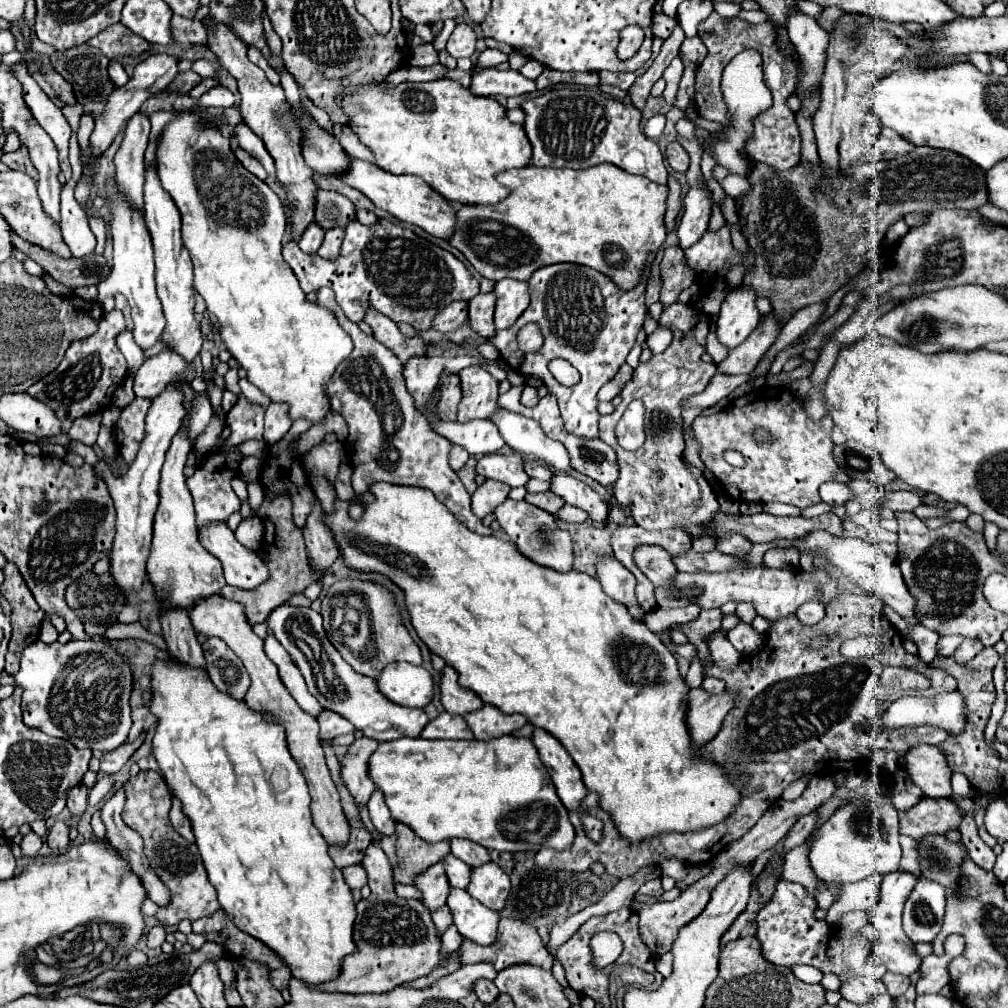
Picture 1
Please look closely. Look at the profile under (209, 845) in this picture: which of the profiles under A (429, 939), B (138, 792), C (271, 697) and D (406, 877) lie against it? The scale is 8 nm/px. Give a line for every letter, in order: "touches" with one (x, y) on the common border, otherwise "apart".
A: touches (347, 954)
B: touches (207, 874)
C: touches (296, 764)
D: apart

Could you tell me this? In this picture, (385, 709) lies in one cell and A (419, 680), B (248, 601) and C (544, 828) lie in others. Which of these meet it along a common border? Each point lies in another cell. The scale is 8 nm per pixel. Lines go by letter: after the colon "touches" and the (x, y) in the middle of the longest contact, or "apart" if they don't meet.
A: touches (392, 700)
B: touches (274, 609)
C: touches (400, 738)

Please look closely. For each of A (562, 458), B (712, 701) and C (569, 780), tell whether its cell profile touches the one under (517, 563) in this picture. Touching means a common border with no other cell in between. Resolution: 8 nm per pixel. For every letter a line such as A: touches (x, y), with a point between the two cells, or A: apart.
A: apart
B: touches (686, 723)
C: touches (568, 754)

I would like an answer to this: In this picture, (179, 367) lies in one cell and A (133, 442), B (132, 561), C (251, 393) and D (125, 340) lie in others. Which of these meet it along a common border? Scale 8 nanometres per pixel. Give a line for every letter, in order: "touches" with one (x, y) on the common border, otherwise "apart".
A: touches (144, 397)
B: touches (171, 383)
C: apart
D: touches (138, 368)

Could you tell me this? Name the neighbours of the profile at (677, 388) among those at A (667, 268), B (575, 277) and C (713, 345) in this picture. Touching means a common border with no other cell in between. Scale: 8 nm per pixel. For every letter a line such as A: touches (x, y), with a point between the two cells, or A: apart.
A: touches (669, 305)
B: touches (597, 427)
C: touches (705, 341)

